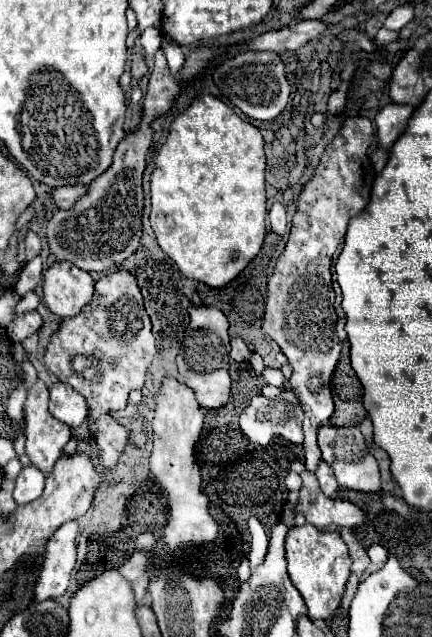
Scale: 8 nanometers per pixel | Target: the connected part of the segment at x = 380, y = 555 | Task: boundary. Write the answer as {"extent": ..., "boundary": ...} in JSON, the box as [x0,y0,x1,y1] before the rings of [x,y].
{"extent":[369,544,389,566],"boundary":[[[375,544],[375,546],[371,546],[371,548],[369,548],[369,558],[371,558],[371,562],[373,562],[373,564],[381,566],[381,564],[385,564],[385,562],[387,562],[389,554],[387,554],[387,550],[385,550],[383,546]]]}

